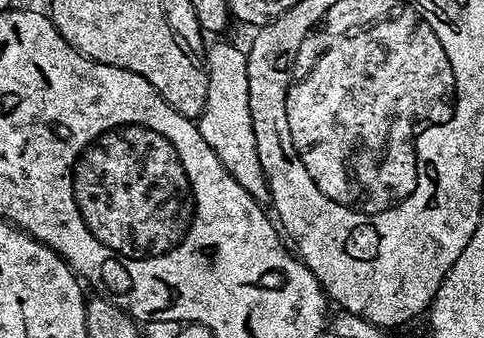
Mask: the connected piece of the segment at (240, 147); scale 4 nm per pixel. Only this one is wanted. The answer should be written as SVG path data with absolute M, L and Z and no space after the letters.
M215 40L215 42L206 51L207 62L205 61L205 69L207 72L207 87L209 88L209 96L205 100L205 108L197 119L197 125L201 136L205 140L205 144L209 144L209 148L213 148L213 152L217 156L217 160L221 160L221 164L225 168L225 172L229 176L233 176L233 180L237 180L237 184L241 184L241 188L245 188L245 192L249 192L249 196L256 198L261 204L267 204L271 201L271 189L267 186L267 177L265 176L265 168L261 168L261 156L257 152L257 140L253 132L253 116L249 108L249 68L247 67L247 50L244 47L234 46L231 42L219 42L223 40Z

